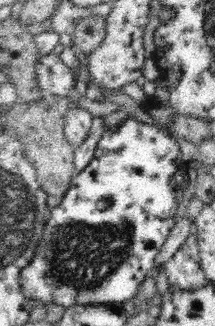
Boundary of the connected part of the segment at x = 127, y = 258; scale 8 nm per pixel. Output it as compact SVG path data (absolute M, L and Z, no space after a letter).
M129 118L122 124L106 127L102 137L95 147L95 152L90 163L86 167L76 173L74 179L71 179L70 189L66 194L62 195L57 206L51 208L48 213L48 221L44 223L44 233L42 239L38 243L38 249L32 257L32 261L25 265L20 272L19 285L22 291L32 299L33 305L42 303L42 305L62 305L65 309L74 305L110 305L111 307L121 307L125 301L132 299L132 295L138 293L140 283L148 277L151 270L155 267L154 259L158 255L158 251L162 249L164 241L168 239L170 230L176 222L176 209L180 207L181 198L184 197L184 189L186 189L186 181L184 179L186 168L184 162L180 159L179 145L174 134L170 134L172 130L166 131L164 127L147 125Z

